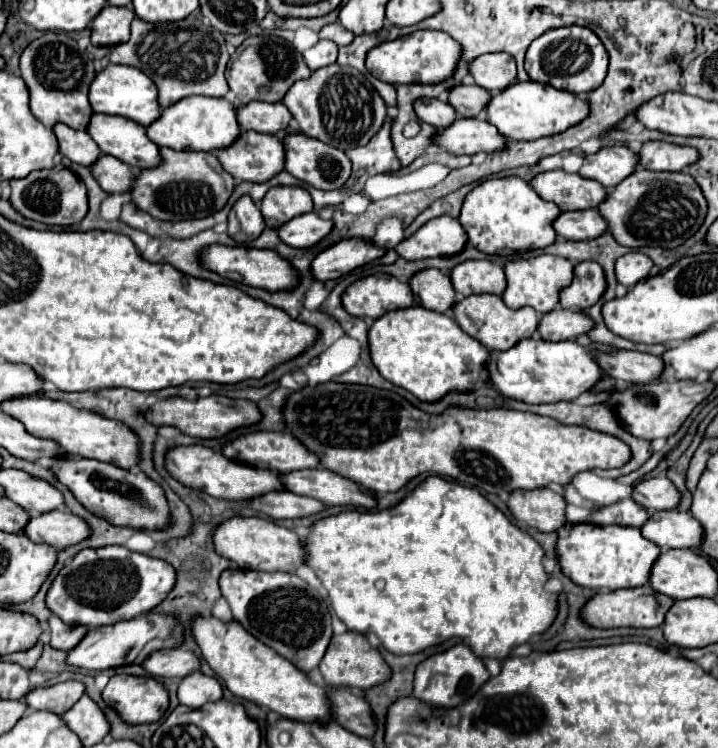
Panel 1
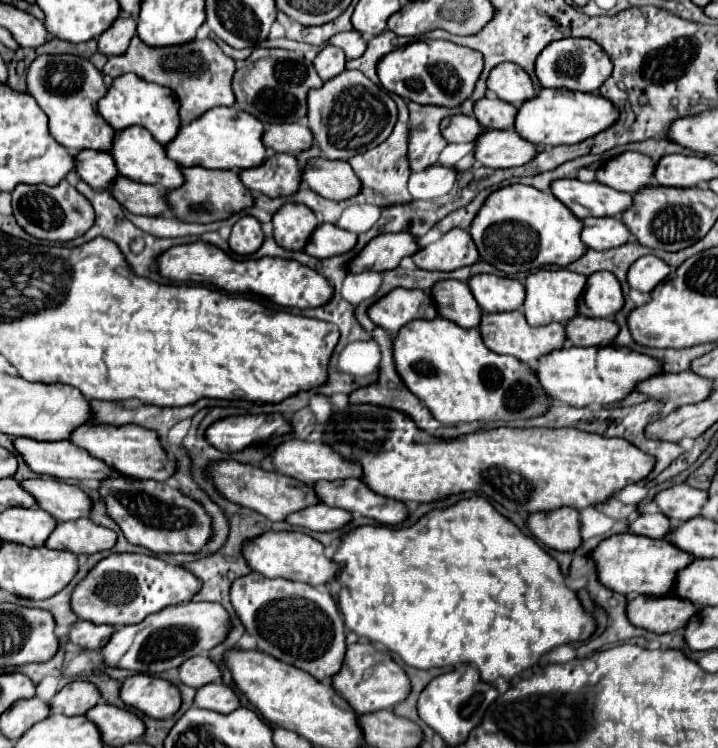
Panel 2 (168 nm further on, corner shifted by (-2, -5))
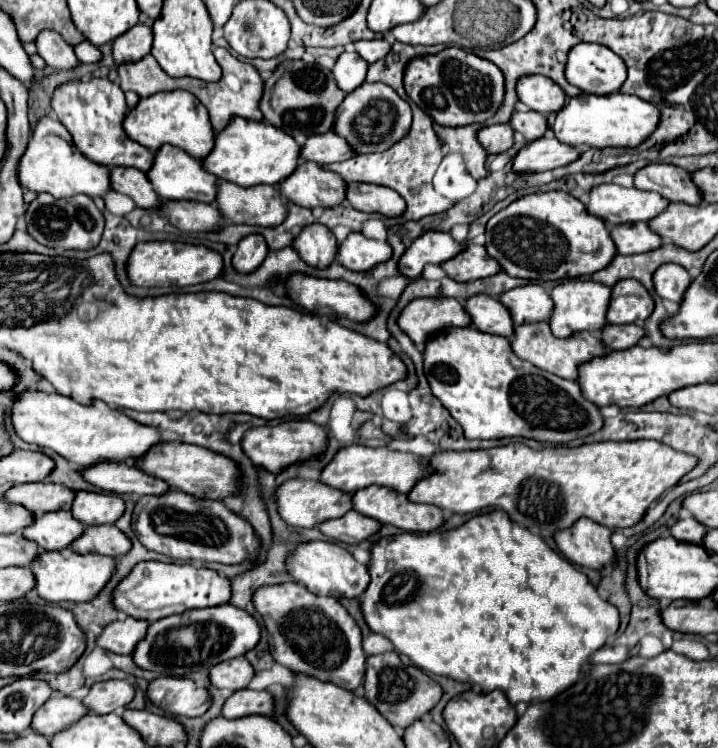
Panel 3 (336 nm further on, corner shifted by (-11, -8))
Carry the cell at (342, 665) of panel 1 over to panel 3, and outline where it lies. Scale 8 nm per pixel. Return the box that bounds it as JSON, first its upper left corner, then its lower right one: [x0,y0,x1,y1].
[364,650,442,732]

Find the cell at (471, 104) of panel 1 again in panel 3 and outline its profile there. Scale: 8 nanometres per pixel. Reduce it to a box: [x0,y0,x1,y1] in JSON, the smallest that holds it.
[510,110,548,142]

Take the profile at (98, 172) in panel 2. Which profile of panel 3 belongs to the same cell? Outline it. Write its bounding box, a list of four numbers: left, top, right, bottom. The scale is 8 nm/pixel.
[112,166,160,208]

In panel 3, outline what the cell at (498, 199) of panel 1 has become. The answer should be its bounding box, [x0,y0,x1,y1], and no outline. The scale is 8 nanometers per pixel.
[486,192,616,280]

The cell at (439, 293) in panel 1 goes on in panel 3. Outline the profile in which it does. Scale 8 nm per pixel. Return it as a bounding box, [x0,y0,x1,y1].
[464,294,512,336]

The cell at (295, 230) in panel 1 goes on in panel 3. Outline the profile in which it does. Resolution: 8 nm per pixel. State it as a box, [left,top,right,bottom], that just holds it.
[334,232,392,272]

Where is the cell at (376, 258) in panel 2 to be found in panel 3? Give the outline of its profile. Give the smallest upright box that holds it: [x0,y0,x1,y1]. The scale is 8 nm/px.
[398,232,464,278]

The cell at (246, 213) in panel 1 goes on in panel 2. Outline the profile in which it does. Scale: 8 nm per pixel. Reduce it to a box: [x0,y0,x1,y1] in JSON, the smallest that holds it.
[229,215,263,255]

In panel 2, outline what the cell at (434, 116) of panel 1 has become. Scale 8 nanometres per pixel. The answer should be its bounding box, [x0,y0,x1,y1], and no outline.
[441,115,485,143]

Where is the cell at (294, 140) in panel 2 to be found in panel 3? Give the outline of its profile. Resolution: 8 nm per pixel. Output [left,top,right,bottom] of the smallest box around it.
[298,132,354,166]

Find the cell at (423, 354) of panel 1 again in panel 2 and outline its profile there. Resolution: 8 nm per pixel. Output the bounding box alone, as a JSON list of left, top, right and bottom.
[393,317,551,425]

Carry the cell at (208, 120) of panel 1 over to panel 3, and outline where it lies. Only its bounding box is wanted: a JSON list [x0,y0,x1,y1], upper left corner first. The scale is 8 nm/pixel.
[202,116,300,188]

